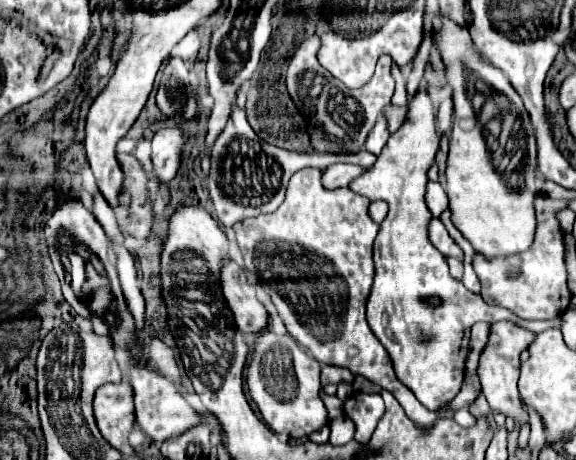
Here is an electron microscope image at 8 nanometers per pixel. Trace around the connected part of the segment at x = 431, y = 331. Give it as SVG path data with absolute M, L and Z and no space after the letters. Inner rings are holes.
M418 91L410 101L404 125L390 135L376 165L368 169L368 175L350 183L352 191L368 197L370 201L384 199L390 205L374 241L376 277L366 301L368 325L388 351L396 377L430 411L442 409L458 395L464 380L468 337L476 321L496 323L500 319L512 319L514 323L524 323L530 331L560 327L560 317L552 321L522 321L504 307L492 307L448 273L446 257L430 243L428 223L432 215L424 201L428 183L426 171L434 163L438 141L432 101L426 91ZM428 297L438 297L440 305L430 305L426 301Z

